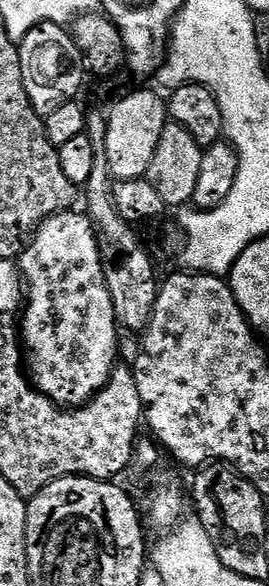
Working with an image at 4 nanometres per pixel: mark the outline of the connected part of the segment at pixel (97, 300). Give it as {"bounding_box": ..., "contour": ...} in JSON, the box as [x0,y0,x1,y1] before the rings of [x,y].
{"bounding_box":[17,209,121,407],"contour":[[[68,209],[50,215],[35,233],[17,266],[25,284],[21,343],[35,388],[58,407],[84,407],[111,380],[119,355],[121,328],[103,272],[97,228],[86,214]]]}

